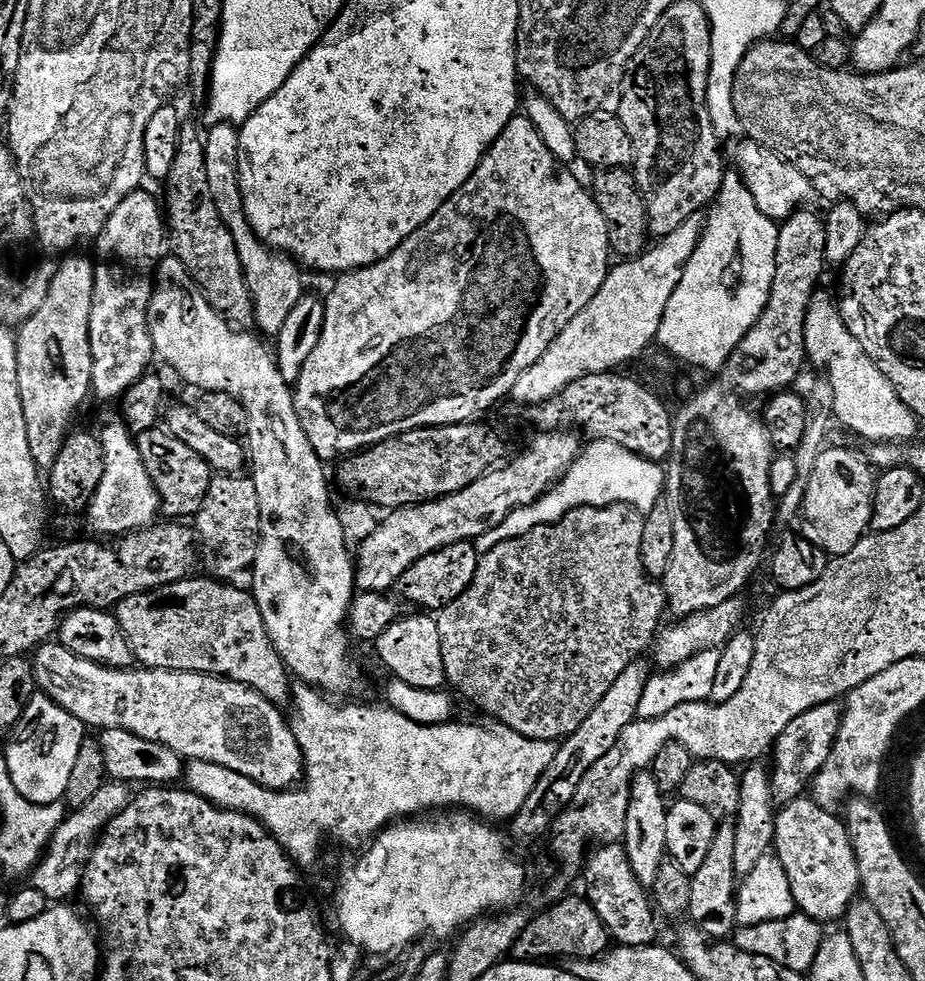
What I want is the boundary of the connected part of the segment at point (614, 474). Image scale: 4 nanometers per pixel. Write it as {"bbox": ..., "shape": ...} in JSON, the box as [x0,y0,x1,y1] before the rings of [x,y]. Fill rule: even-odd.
{"bbox":[474,442,664,554],"shape":[[[604,442],[599,447],[588,447],[585,447],[576,457],[570,469],[572,485],[561,483],[559,487],[549,491],[535,504],[525,507],[521,511],[524,512],[521,516],[518,516],[519,514],[505,516],[503,520],[495,526],[489,527],[488,531],[475,541],[474,547],[477,548],[475,551],[483,554],[489,548],[501,544],[503,540],[526,534],[535,524],[551,524],[553,520],[560,519],[564,513],[569,512],[572,508],[627,504],[637,510],[651,510],[662,500],[664,472],[660,469],[659,463],[642,456],[635,456],[630,450],[617,444]]]}

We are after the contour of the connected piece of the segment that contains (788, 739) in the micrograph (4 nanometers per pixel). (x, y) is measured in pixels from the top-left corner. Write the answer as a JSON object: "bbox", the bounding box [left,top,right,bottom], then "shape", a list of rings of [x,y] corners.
{"bbox":[770,703,841,798],"shape":[[[835,703],[819,704],[805,716],[801,716],[796,723],[790,725],[788,730],[778,737],[774,744],[776,772],[774,768],[770,776],[777,797],[796,798],[803,793],[800,791],[806,788],[810,777],[819,771],[824,759],[831,755],[832,744],[836,741],[836,735],[840,729],[841,715],[841,709]]]}

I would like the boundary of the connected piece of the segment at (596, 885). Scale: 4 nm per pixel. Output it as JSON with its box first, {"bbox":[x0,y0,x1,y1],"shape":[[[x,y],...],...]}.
{"bbox":[582,842,658,950],"shape":[[[608,842],[603,846],[605,848],[598,849],[593,856],[591,853],[583,865],[582,883],[588,887],[586,899],[594,906],[598,918],[602,918],[606,926],[609,937],[617,945],[639,950],[656,940],[658,912],[654,907],[653,897],[634,874],[632,864],[625,858],[625,849],[616,842]]]}

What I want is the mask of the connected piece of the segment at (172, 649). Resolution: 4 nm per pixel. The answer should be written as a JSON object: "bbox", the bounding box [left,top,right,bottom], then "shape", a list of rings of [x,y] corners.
{"bbox":[114,578,294,710],"shape":[[[189,578],[128,596],[116,605],[114,615],[120,624],[120,632],[128,639],[132,652],[146,668],[165,668],[179,672],[205,672],[214,676],[225,676],[260,692],[281,710],[291,705],[294,695],[289,674],[280,653],[273,646],[265,629],[255,593],[247,587],[235,588],[235,583],[219,578],[196,580]]]}

